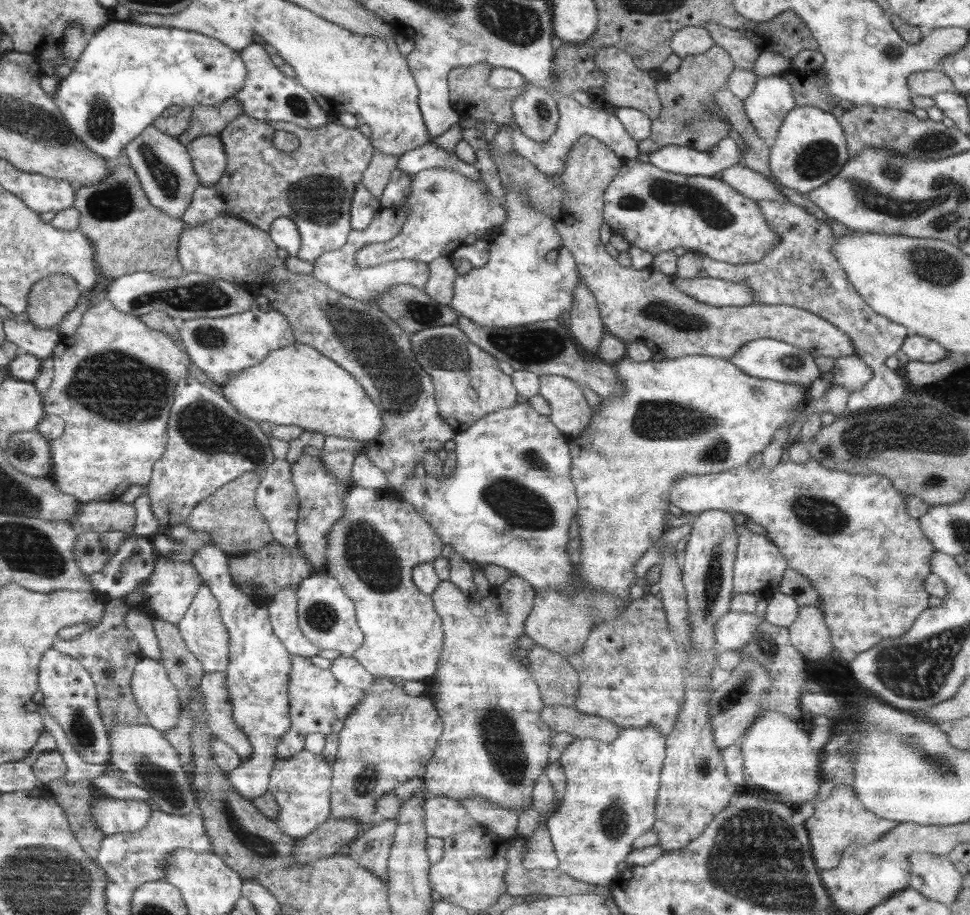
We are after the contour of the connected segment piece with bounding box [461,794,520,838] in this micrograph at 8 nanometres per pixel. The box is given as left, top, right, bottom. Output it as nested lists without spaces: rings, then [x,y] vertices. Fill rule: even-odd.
[[[479,794],[467,796],[461,803],[474,821],[489,828],[489,830],[493,830],[500,838],[506,836],[513,838],[518,834],[516,826],[520,812],[516,809],[508,809],[508,807],[500,807],[496,803],[490,803]]]

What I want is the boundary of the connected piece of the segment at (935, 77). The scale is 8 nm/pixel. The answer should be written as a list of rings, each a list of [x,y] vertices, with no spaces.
[[[941,70],[913,72],[907,76],[907,85],[913,95],[930,96],[941,92],[954,93],[952,79]]]

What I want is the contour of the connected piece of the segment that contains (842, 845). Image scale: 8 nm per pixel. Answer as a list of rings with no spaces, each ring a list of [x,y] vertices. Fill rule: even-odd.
[[[836,785],[829,798],[814,806],[814,815],[804,823],[811,842],[812,856],[820,871],[832,870],[838,866],[845,848],[852,843],[865,845],[877,841],[883,834],[898,826],[897,821],[886,821],[866,810],[858,800],[854,787]]]

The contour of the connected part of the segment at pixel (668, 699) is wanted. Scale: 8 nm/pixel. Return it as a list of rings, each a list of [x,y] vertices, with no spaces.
[[[648,594],[640,600],[632,600],[626,610],[621,614],[621,617],[595,625],[592,632],[589,633],[583,649],[578,654],[573,654],[567,661],[574,667],[574,670],[579,676],[579,695],[575,700],[575,707],[584,714],[591,714],[597,717],[611,720],[614,724],[620,727],[645,727],[646,725],[654,725],[666,738],[667,734],[672,732],[676,724],[679,712],[685,701],[685,653],[680,651],[680,644],[675,640],[671,630],[667,626],[665,608],[663,602],[657,599],[656,596]]]

